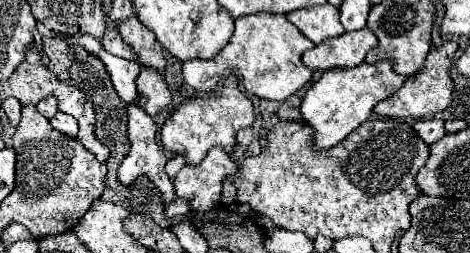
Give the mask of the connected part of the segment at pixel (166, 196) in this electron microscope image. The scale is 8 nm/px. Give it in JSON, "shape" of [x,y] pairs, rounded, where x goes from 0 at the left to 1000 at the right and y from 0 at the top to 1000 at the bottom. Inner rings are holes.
{"shape":[[[268,411],[268,451],[272,451],[272,553],[277,553],[277,601],[272,617],[264,625],[264,640],[255,648],[251,664],[251,711],[272,735],[281,727],[294,696],[315,696],[315,711],[340,751],[345,767],[345,806],[357,814],[370,798],[374,783],[374,759],[370,759],[370,735],[366,735],[366,711],[353,696],[349,680],[349,648],[353,648],[353,617],[345,609],[345,593],[336,585],[328,538],[332,538],[332,490],[328,474],[302,443],[298,419],[289,411]]]}

